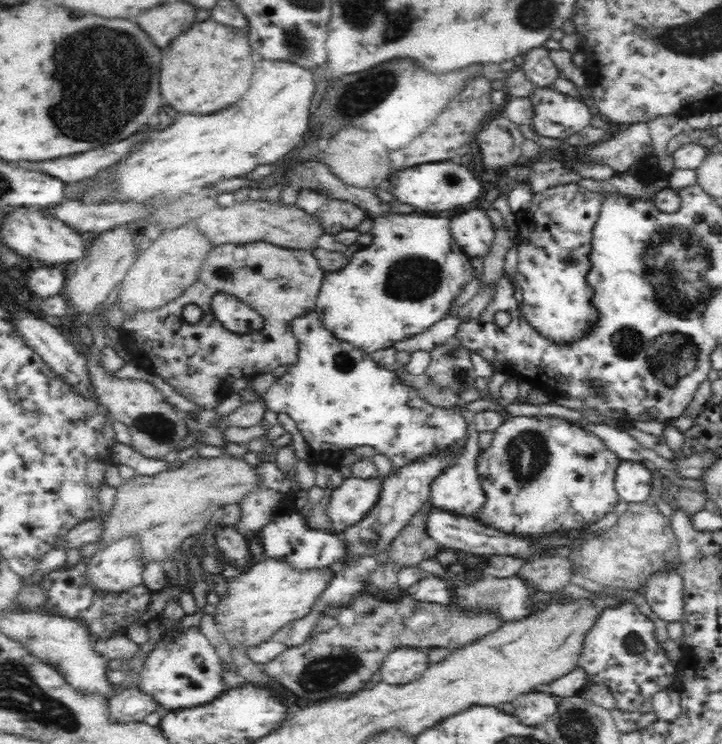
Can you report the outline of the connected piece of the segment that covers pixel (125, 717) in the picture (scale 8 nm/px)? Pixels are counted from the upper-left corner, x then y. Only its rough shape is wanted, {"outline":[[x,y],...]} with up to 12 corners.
{"outline":[[140,687],[107,697],[117,722],[144,721],[160,712],[156,698]]}

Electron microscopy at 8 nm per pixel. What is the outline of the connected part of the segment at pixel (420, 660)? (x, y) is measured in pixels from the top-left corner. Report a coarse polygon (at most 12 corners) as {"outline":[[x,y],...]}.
{"outline":[[396,647],[379,668],[384,682],[416,681],[431,664],[426,647]]}

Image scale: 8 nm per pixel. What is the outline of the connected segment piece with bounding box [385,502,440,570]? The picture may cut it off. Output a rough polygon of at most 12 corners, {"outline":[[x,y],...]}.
{"outline":[[425,503],[390,544],[399,570],[417,568],[440,549],[425,533]]}

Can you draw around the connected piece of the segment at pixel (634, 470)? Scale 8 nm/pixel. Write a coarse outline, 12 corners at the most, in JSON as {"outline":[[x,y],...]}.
{"outline":[[621,460],[614,487],[622,505],[646,500],[651,470]]}

